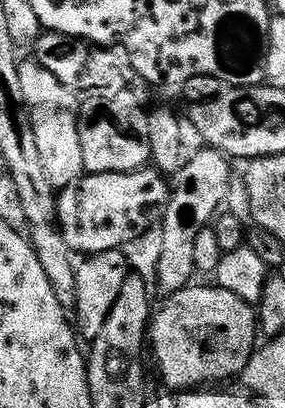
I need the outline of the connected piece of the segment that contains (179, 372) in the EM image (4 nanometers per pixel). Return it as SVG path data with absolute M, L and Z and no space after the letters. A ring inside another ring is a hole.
M190 284L185 289L168 295L158 310L156 307L147 331L152 361L153 358L157 361L158 372L176 392L189 392L206 384L217 384L213 382L221 382L224 378L233 378L236 374L237 377L244 375L245 366L258 345L258 311L250 303L235 296L235 292L227 292L216 284L197 285Z

